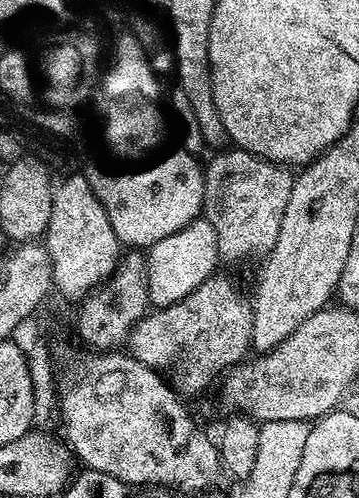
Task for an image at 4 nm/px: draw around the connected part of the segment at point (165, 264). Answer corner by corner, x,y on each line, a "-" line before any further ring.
205,219
193,221
188,227
176,231
176,235
168,235
168,239
160,239
160,243
150,246
146,260
151,306
171,305
184,299
184,295
192,295
200,283
215,276
217,265
220,265
220,258
216,231
212,231
212,223

